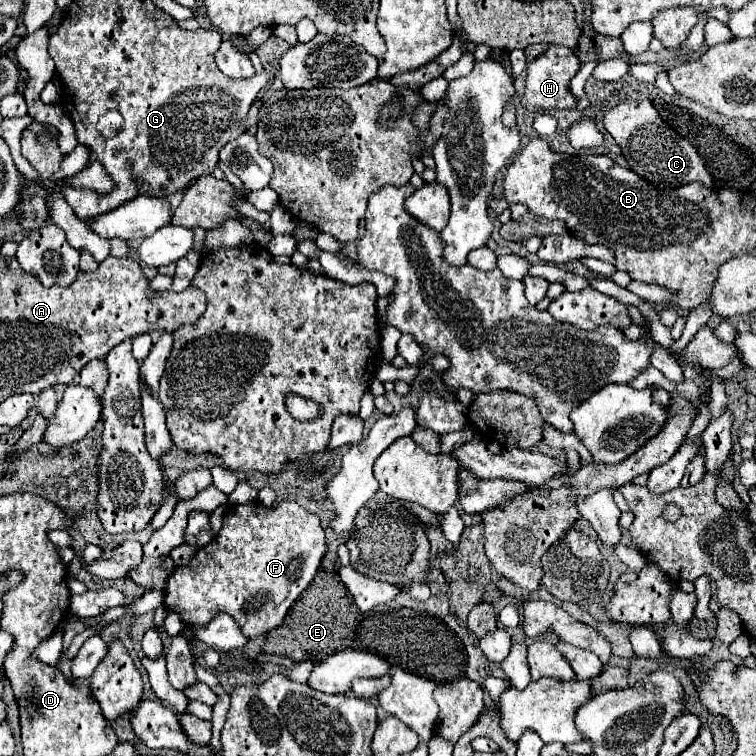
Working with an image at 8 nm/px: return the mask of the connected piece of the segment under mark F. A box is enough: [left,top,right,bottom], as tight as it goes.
[164,501,326,637]

